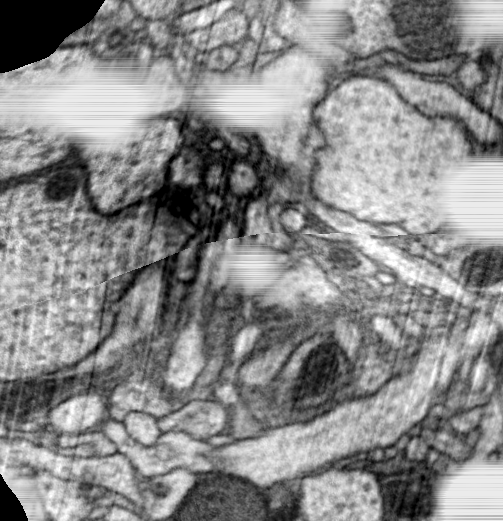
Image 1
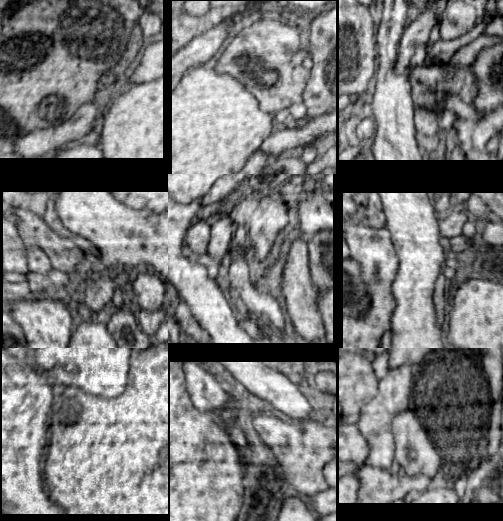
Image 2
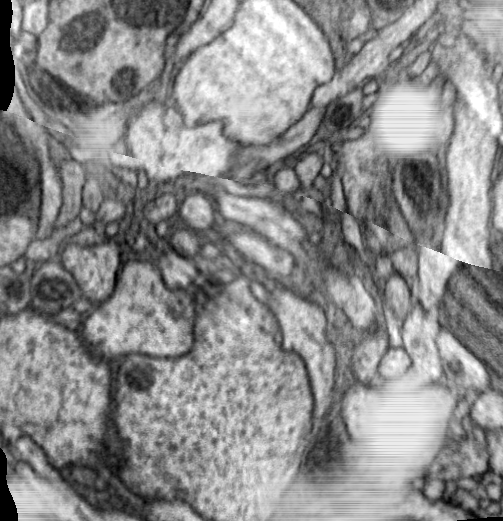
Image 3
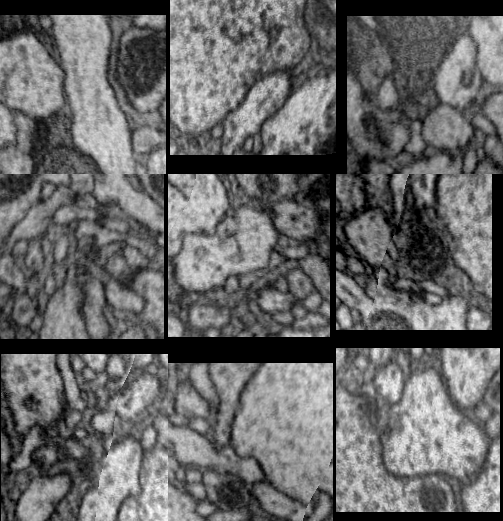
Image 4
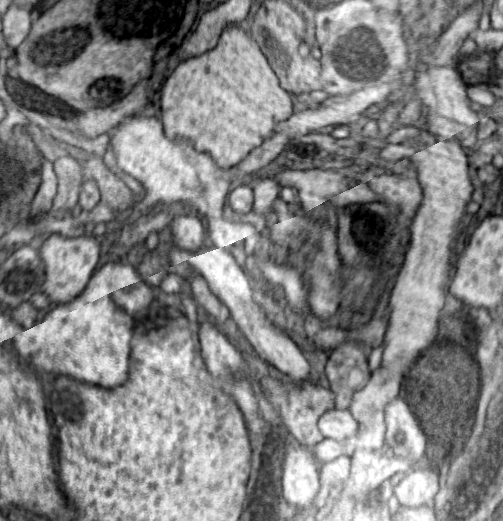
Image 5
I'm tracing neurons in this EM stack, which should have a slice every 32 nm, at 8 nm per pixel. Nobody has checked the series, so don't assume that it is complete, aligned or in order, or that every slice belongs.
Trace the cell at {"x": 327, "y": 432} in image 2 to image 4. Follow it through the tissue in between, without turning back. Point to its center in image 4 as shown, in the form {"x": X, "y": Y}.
{"x": 343, "y": 186}

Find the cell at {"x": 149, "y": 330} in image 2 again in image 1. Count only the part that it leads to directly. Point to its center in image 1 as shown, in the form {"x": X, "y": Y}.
{"x": 214, "y": 177}

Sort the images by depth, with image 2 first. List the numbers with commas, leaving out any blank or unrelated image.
2, 5, 1, 3, 4

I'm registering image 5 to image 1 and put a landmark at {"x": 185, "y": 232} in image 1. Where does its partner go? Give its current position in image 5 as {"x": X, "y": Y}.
{"x": 182, "y": 327}

